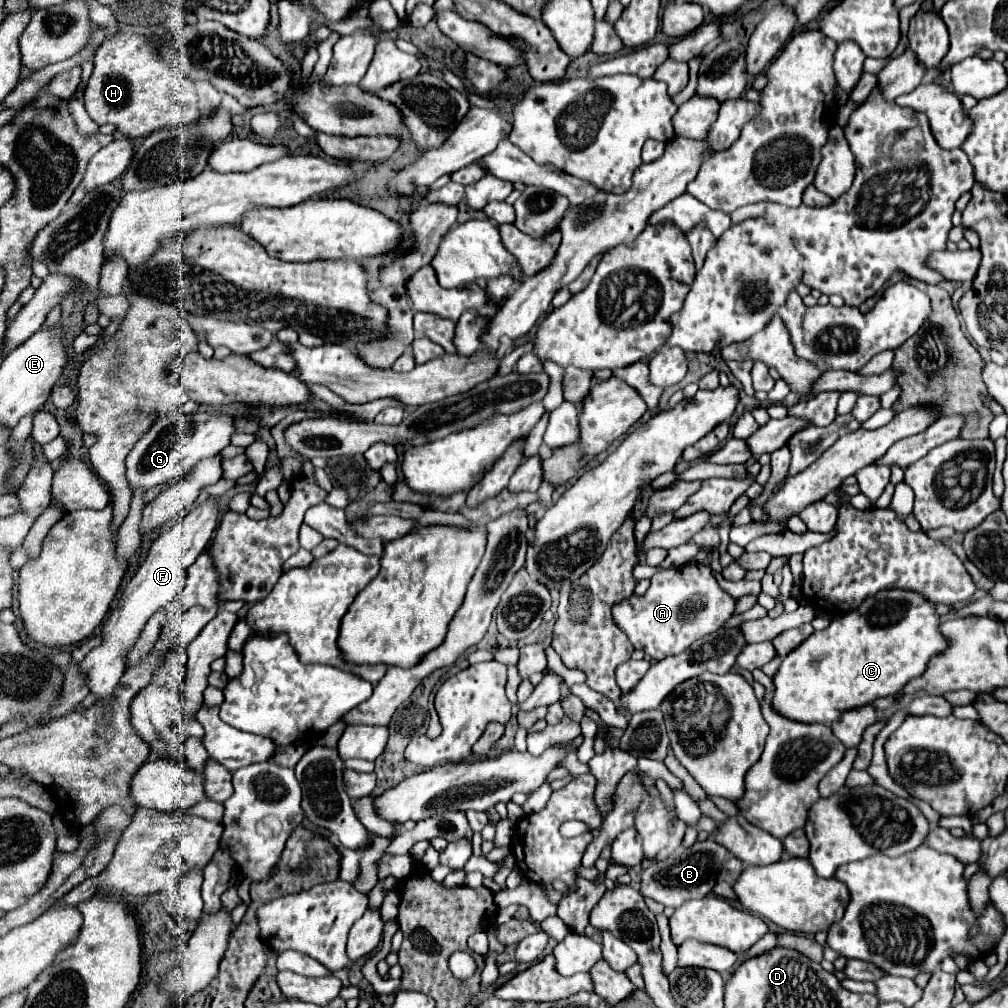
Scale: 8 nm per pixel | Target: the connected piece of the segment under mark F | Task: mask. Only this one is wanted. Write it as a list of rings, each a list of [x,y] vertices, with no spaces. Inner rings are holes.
[[[209,497],[205,503],[189,511],[175,527],[165,529],[151,545],[151,551],[135,577],[127,583],[117,609],[111,613],[107,623],[103,625],[103,637],[105,643],[101,647],[95,647],[87,657],[79,663],[79,673],[83,675],[85,685],[91,689],[91,693],[97,693],[99,701],[109,701],[115,687],[119,685],[121,675],[125,673],[125,653],[131,645],[135,645],[143,625],[147,619],[161,607],[167,605],[171,599],[175,599],[183,585],[185,585],[185,575],[187,567],[197,559],[197,555],[211,543],[215,527],[219,525],[221,519],[221,499],[219,497]]]

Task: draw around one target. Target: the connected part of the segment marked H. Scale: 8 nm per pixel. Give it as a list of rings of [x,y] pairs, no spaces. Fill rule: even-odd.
[[[117,31],[109,35],[97,49],[93,63],[95,67],[85,87],[85,109],[95,123],[99,125],[113,123],[127,137],[133,137],[133,139],[147,137],[153,131],[159,131],[163,127],[185,127],[221,107],[221,93],[215,91],[211,83],[191,81],[177,67],[167,65],[163,57],[159,55],[159,51],[155,51],[155,43],[147,35],[125,33],[125,31]]]

